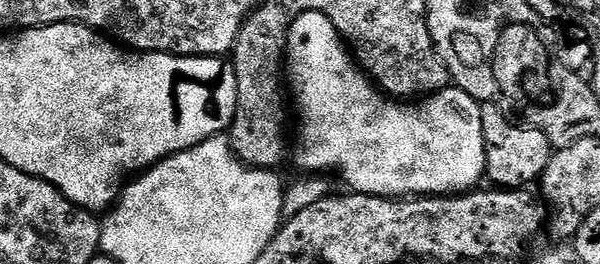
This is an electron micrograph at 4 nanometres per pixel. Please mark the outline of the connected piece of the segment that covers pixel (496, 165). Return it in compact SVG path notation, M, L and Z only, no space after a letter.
M490 102L481 107L481 119L483 120L483 140L485 141L485 178L494 187L506 190L519 190L529 188L540 179L541 173L547 168L547 164L553 159L555 147L549 143L543 132L534 130L524 124L518 124L510 115L504 114L499 107Z

